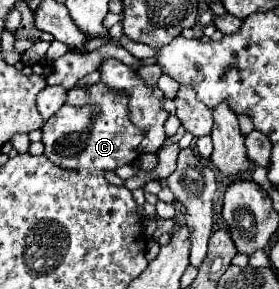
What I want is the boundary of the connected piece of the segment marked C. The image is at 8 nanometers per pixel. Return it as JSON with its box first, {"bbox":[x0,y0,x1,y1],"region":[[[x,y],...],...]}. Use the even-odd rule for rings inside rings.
{"bbox":[43,82,143,170],"region":[[[103,82],[93,86],[75,86],[67,92],[65,104],[55,116],[51,116],[43,132],[45,156],[67,170],[117,170],[125,164],[133,164],[139,158],[139,142],[143,130],[139,130],[131,118],[127,118],[127,96],[107,90]]]}

